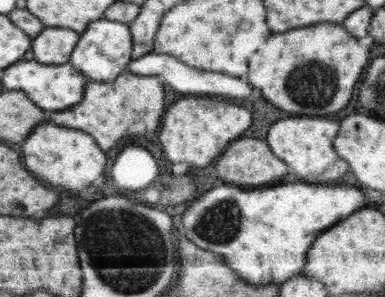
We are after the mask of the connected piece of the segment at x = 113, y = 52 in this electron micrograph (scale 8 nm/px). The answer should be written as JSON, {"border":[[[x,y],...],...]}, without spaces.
{"border":[[[101,18],[91,22],[80,33],[79,42],[71,52],[69,62],[88,80],[111,82],[123,73],[131,62],[132,48],[132,34],[128,23]]]}

